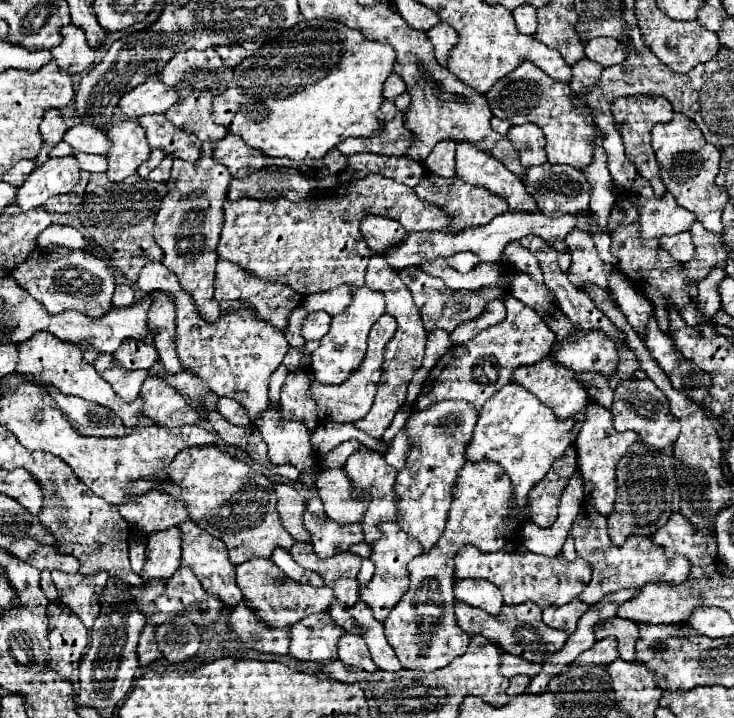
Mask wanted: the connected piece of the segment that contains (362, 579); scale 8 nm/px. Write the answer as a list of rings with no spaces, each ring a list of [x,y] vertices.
[[[362,559],[362,565],[360,565],[360,571],[358,571],[358,583],[360,585],[366,585],[374,575],[374,563],[370,559]]]

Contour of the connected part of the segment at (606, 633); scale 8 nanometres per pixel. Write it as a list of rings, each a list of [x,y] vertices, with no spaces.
[[[620,617],[606,619],[594,627],[594,635],[596,635],[596,641],[614,637],[618,641],[620,659],[634,661],[634,645],[638,641],[638,627],[634,621],[620,619]]]

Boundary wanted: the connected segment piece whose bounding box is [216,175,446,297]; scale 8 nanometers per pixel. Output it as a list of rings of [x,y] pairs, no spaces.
[[[370,175],[362,181],[354,181],[350,185],[334,185],[330,189],[316,189],[306,197],[306,201],[224,201],[224,227],[220,241],[216,245],[218,259],[240,265],[244,271],[282,285],[292,287],[298,295],[308,297],[312,293],[324,293],[336,289],[346,283],[352,287],[364,287],[364,273],[372,251],[360,233],[360,221],[368,215],[390,217],[398,221],[406,231],[442,231],[446,227],[446,215],[442,209],[418,199],[414,189],[406,185],[398,185],[386,177]]]

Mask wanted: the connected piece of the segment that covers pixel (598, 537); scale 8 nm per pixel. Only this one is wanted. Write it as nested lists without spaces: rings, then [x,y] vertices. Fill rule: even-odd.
[[[582,505],[580,513],[576,515],[570,535],[576,545],[578,557],[586,559],[592,567],[592,581],[580,593],[580,599],[588,605],[598,603],[604,595],[620,591],[620,589],[640,589],[646,583],[682,583],[690,573],[690,563],[686,557],[674,557],[674,561],[666,561],[666,553],[654,547],[650,537],[628,537],[622,547],[612,545],[606,533],[606,517],[598,515],[594,507]]]

